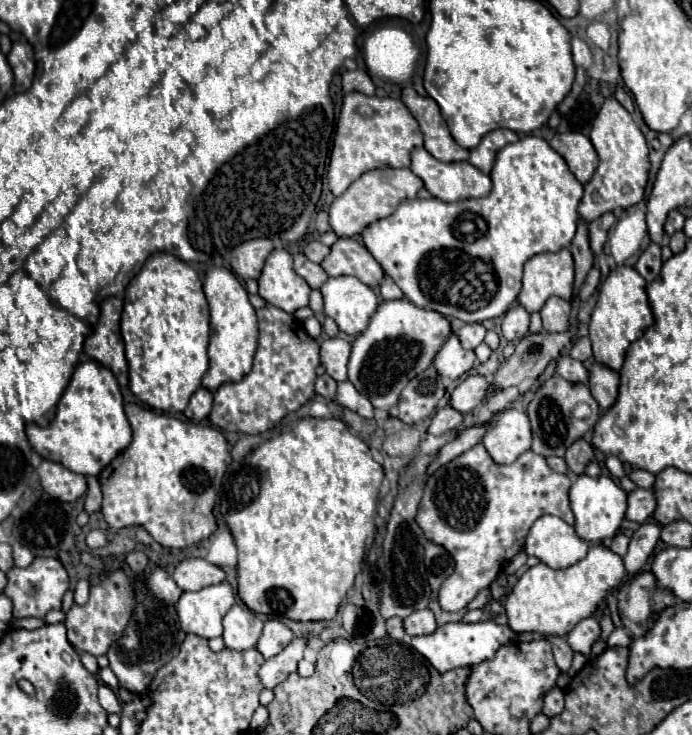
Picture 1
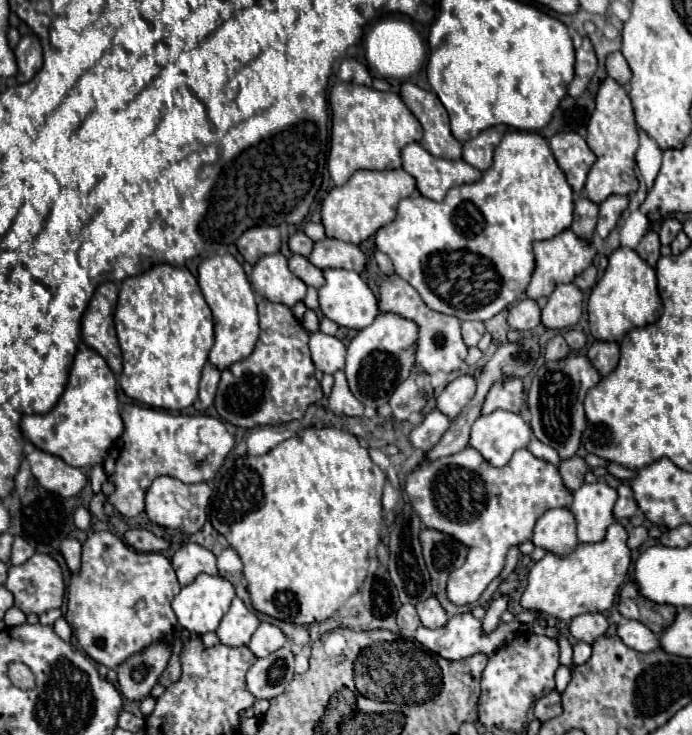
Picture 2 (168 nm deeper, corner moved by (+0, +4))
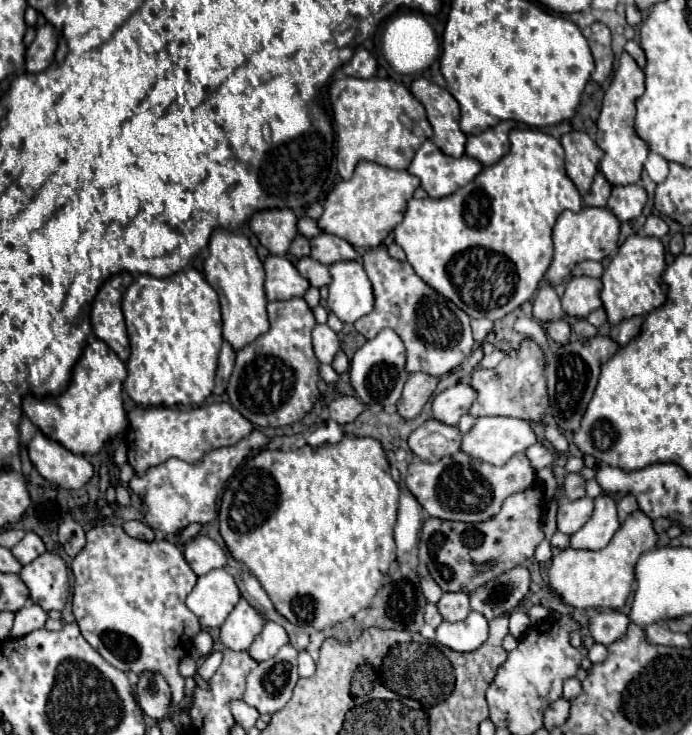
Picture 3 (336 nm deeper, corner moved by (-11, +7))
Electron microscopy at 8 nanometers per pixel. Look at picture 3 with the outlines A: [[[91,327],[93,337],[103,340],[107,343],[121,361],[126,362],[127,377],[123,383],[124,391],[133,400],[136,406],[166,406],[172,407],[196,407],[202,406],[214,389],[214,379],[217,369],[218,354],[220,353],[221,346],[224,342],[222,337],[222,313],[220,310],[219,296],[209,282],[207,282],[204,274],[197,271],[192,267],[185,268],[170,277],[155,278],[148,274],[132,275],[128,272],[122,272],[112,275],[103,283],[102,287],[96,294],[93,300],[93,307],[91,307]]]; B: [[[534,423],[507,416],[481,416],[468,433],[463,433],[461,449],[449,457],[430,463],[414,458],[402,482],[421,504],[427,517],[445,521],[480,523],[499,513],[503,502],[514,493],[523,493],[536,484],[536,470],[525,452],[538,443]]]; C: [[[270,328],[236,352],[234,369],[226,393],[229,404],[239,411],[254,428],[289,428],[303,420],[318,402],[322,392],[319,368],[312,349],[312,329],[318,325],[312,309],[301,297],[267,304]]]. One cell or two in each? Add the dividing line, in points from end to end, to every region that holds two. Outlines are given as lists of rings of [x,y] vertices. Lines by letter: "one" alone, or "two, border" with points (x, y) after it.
A: two, border (134, 275), (120, 302), (129, 342), (129, 355), (126, 362)
B: two, border (459, 450), (497, 465), (507, 462), (517, 452), (523, 452)
C: one

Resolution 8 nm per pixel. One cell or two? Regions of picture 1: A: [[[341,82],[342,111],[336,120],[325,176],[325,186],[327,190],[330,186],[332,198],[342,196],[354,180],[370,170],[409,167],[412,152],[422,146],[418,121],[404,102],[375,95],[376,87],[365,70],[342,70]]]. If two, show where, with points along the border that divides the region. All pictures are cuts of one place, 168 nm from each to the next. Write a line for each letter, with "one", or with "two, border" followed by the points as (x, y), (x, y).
A: two, border (342, 94), (360, 91), (365, 95), (375, 95)

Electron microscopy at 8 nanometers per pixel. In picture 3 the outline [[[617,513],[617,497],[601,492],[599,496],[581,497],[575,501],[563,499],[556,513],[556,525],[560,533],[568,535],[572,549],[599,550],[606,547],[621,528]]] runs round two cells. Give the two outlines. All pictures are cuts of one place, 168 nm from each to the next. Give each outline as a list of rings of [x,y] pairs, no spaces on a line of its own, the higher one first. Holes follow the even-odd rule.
[[[601,492],[594,496],[594,510],[589,521],[572,534],[572,549],[599,550],[606,547],[621,528],[617,513],[617,497]]]
[[[590,496],[581,497],[575,501],[563,499],[556,513],[556,525],[560,533],[564,533],[571,538],[577,533],[593,514],[594,498]]]

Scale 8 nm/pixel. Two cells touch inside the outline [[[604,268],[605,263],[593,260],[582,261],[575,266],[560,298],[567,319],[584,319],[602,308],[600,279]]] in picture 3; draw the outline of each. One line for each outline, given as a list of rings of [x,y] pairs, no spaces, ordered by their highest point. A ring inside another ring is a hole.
[[[582,261],[579,262],[575,269],[573,269],[572,277],[594,277],[594,279],[601,279],[603,276],[605,263],[600,261]]]
[[[572,277],[561,295],[562,309],[567,319],[584,319],[602,308],[602,282],[594,277]]]

